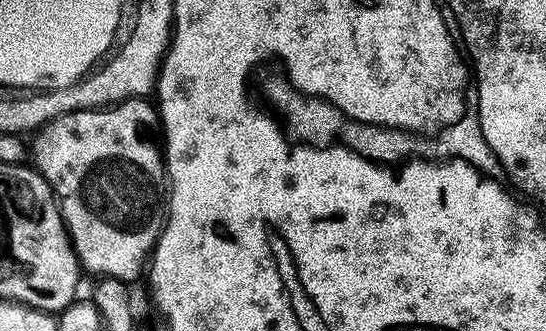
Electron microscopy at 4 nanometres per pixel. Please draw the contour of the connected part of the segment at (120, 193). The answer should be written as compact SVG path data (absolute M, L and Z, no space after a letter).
M146 97L125 98L123 101L108 105L106 108L70 110L69 113L59 114L52 122L46 122L42 128L34 131L32 138L35 139L30 139L29 142L30 161L33 163L34 169L39 171L39 175L51 186L51 191L55 193L63 223L67 226L67 235L71 238L75 255L79 258L80 267L86 273L88 270L89 273L95 274L94 276L116 278L128 284L134 283L134 278L138 274L140 277L148 265L151 252L155 248L155 242L163 232L165 203L169 197L169 179L167 177L165 158L157 145L157 127L160 125L159 112L152 103L150 106L147 101Z

